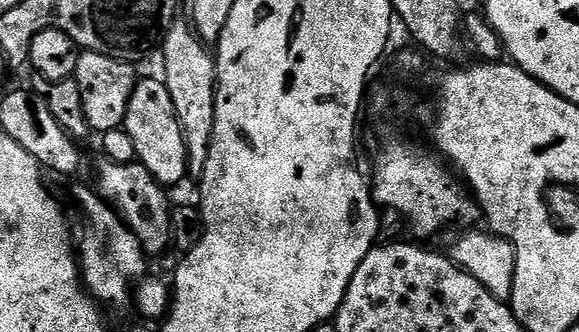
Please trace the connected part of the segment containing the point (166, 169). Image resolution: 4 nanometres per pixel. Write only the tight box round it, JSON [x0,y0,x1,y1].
[123,77,189,188]

